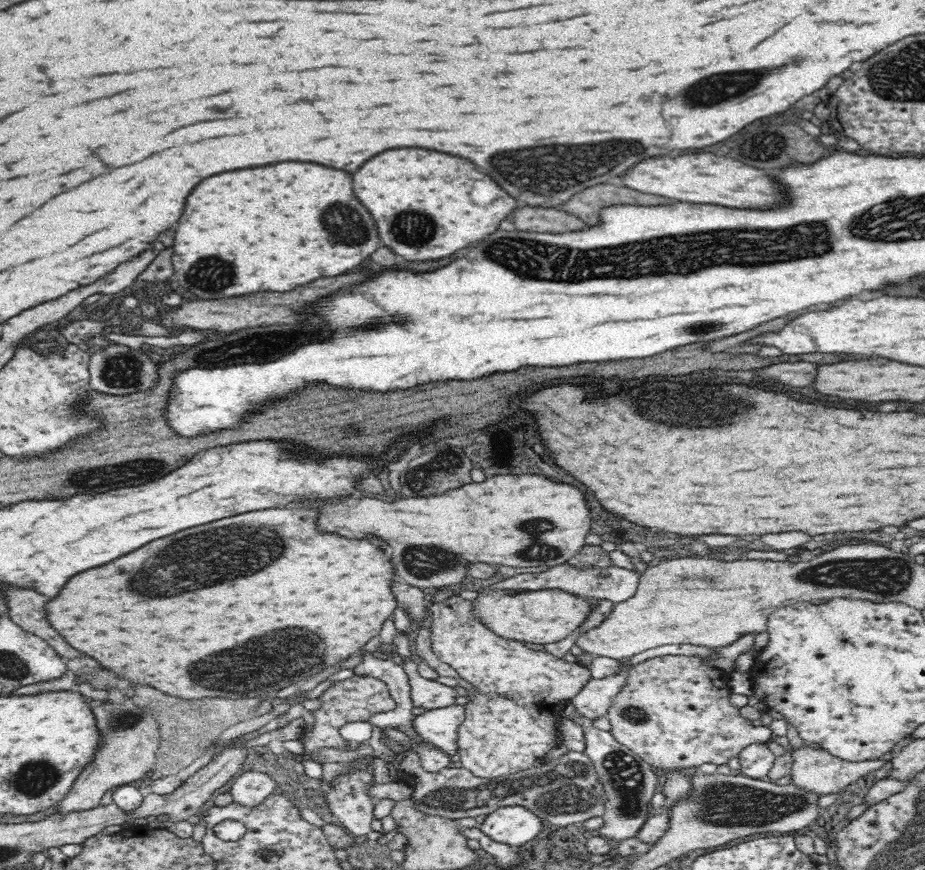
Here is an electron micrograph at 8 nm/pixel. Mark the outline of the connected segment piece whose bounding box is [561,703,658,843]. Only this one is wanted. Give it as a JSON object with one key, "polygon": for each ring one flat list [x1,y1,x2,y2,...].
{"polygon":[[572,703,563,706,561,715,583,728,586,740,584,755,590,759,598,782,603,786,605,792,606,804,604,807,606,810,601,816,604,826,594,830,594,835,607,838,614,843,636,837,637,832,650,818,650,801,652,796,656,794,656,786,658,786,655,768,632,750,620,745,609,731,594,728,593,721,590,718,579,716]]}

